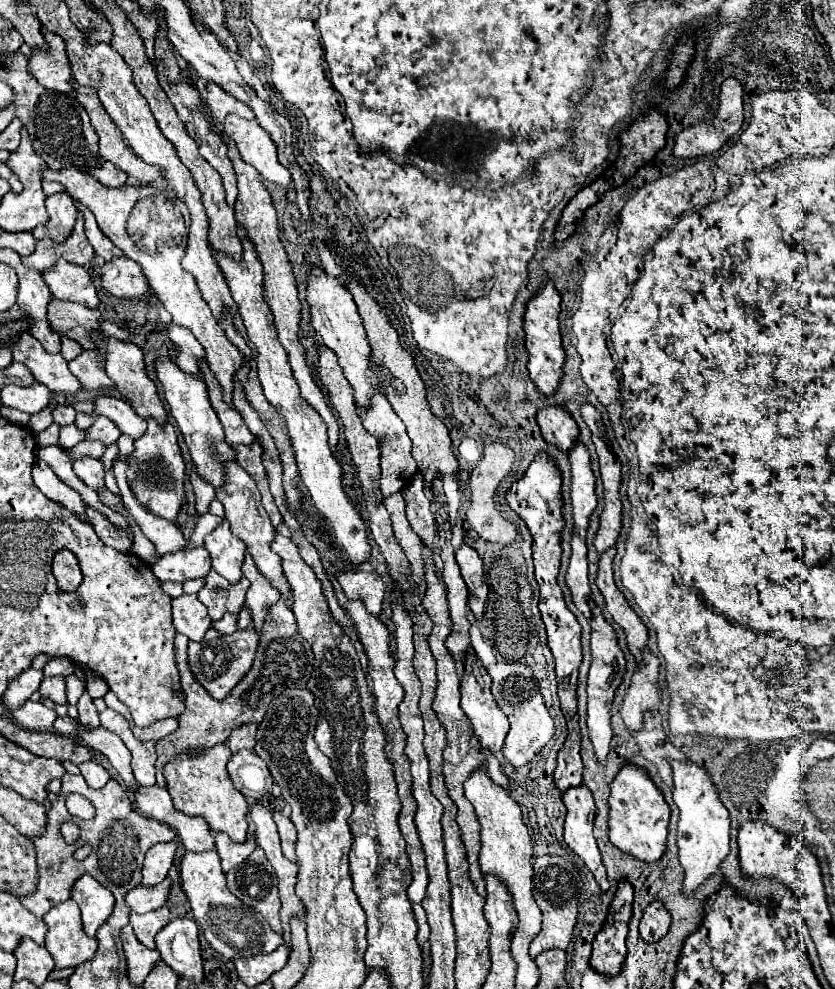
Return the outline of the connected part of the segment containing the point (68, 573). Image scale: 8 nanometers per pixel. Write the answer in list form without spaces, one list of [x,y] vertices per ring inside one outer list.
[[[62,548],[56,556],[54,556],[54,564],[52,564],[52,572],[56,576],[56,582],[62,590],[72,592],[80,586],[82,582],[82,572],[78,566],[78,558],[72,554],[72,550]]]

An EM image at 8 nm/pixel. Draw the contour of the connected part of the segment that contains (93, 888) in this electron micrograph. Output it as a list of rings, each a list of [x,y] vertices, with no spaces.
[[[82,876],[72,890],[72,900],[82,910],[82,922],[84,932],[88,936],[96,936],[96,930],[106,922],[106,918],[112,914],[114,908],[114,896],[108,888],[104,888],[98,880],[92,876]]]

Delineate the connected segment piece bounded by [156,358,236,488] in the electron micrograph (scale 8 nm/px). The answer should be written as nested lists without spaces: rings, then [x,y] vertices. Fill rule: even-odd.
[[[160,358],[156,362],[156,372],[158,372],[158,380],[162,382],[164,398],[170,406],[170,414],[178,422],[178,428],[190,448],[190,456],[196,464],[196,470],[208,484],[212,484],[214,488],[220,488],[220,484],[224,484],[224,464],[236,460],[236,452],[232,446],[224,442],[224,430],[220,426],[220,420],[216,418],[216,412],[210,406],[206,384],[200,378],[182,372],[168,358]]]

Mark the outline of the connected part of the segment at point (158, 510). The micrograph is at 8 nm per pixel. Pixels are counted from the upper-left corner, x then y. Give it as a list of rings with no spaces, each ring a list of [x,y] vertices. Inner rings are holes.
[[[150,418],[146,434],[134,442],[134,452],[126,458],[126,462],[128,462],[126,480],[128,480],[130,490],[138,498],[138,502],[160,518],[176,520],[182,500],[184,500],[186,464],[182,460],[180,446],[176,442],[176,432],[172,424],[160,426]]]

